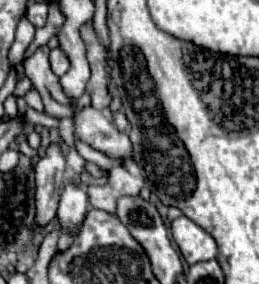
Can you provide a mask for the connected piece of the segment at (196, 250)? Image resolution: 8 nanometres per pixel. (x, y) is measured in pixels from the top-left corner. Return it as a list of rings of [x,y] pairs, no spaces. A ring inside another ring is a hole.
[[[180,215],[178,219],[174,219],[170,231],[188,265],[198,261],[210,261],[216,257],[216,241],[188,217]]]

